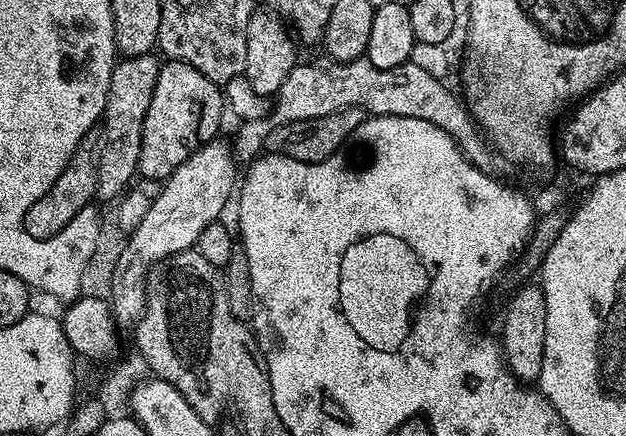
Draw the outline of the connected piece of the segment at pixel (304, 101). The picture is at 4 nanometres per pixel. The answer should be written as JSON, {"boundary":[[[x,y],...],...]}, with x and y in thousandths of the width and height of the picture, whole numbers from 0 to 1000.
{"boundary":[[[583,133],[556,142],[513,135],[489,138],[484,147],[482,140],[471,144],[470,158],[460,170],[460,179],[454,179],[447,206],[436,222],[435,245],[425,266],[390,275],[379,287],[380,305],[371,319],[375,369],[398,372],[420,356],[425,310],[441,289],[474,275],[518,271],[532,257],[545,257],[550,248],[575,248],[580,259],[594,266],[673,271],[677,280],[690,280],[690,289],[703,289],[703,298],[709,298],[709,307],[716,307],[716,317],[728,326],[728,335],[751,374],[772,390],[781,388],[792,353],[784,323],[767,300],[746,241],[733,222],[732,232],[711,202],[712,193],[704,181],[671,161],[671,154],[657,142],[607,161]]]}

